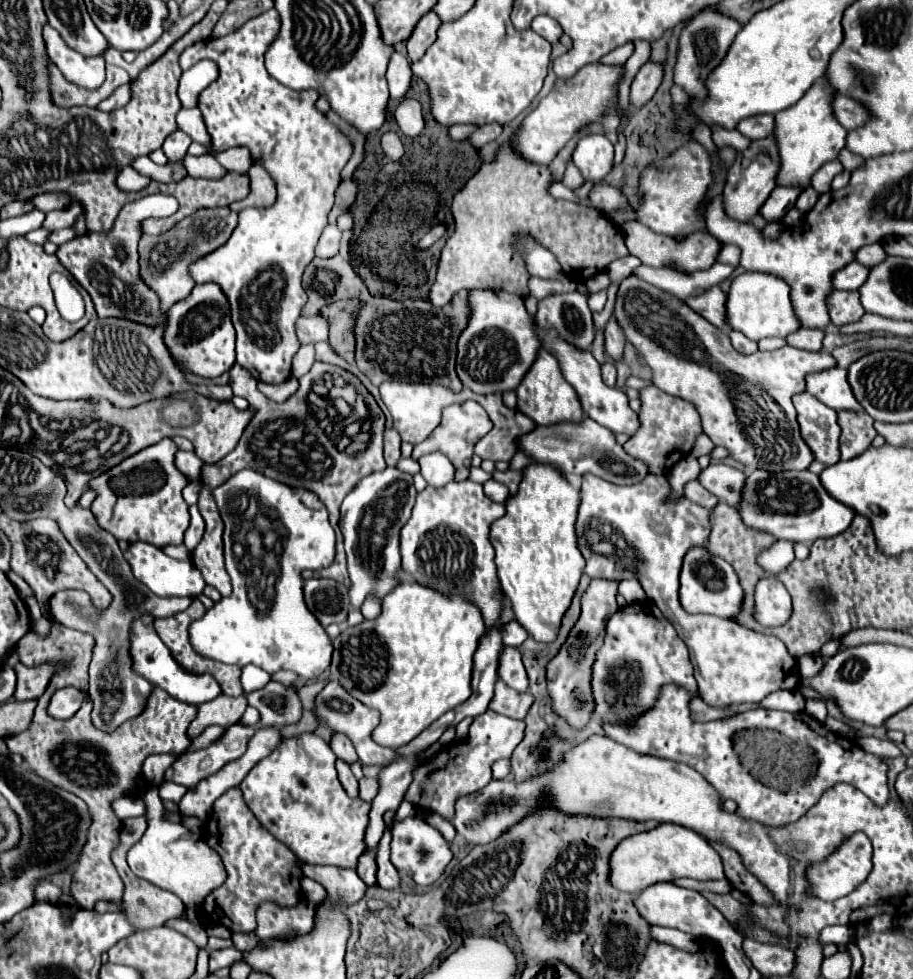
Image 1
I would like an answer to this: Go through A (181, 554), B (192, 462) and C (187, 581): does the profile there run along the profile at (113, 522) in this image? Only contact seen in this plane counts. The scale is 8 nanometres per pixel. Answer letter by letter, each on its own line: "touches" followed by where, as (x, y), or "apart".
A: touches (172, 544)
B: touches (177, 468)
C: touches (146, 542)

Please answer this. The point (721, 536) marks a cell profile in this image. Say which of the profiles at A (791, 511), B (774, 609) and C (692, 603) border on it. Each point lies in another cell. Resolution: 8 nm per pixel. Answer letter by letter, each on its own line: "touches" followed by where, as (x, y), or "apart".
A: touches (753, 528)
B: touches (763, 578)
C: touches (728, 564)

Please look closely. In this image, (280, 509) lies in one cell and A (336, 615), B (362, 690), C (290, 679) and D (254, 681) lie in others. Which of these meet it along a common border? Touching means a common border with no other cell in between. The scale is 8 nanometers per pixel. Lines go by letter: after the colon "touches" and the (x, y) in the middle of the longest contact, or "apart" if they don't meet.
A: touches (308, 607)
B: touches (331, 654)
C: touches (291, 670)
D: touches (257, 666)

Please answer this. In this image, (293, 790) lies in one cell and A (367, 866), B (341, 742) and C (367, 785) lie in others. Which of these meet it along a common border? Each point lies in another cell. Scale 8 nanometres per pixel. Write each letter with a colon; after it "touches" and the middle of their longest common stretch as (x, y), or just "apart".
A: touches (359, 858)
B: touches (332, 751)
C: touches (362, 799)

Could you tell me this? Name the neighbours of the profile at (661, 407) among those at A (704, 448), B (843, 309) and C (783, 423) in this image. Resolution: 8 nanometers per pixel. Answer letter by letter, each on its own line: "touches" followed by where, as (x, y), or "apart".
A: touches (694, 442)
B: apart
C: touches (685, 401)

